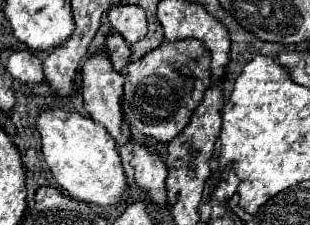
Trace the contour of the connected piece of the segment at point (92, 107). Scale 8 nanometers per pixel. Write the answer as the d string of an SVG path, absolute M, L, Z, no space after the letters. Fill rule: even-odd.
M99 51L95 55L91 55L81 69L81 93L83 93L83 107L89 113L89 117L97 123L101 123L115 139L117 145L125 145L131 139L129 127L123 121L123 113L121 113L121 97L123 97L123 77L111 69L111 61L107 61L107 51Z

